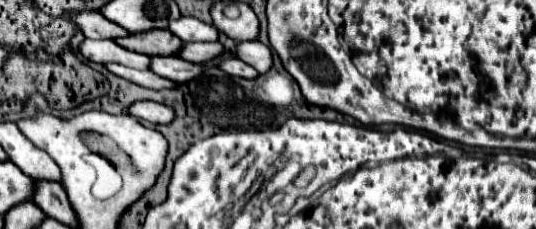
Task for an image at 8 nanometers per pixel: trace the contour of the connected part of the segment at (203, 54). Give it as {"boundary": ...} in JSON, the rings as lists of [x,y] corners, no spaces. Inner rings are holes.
{"boundary":[[[218,41],[214,43],[184,43],[178,51],[178,57],[190,61],[190,63],[206,63],[208,59],[222,53],[222,45]]]}

